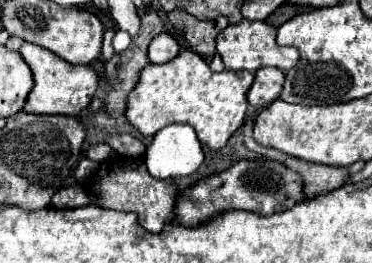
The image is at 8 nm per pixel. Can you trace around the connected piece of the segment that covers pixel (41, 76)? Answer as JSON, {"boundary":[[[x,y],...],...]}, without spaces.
{"boundary":[[[24,43],[22,45],[22,57],[28,63],[28,67],[34,73],[34,87],[26,99],[24,111],[34,113],[34,115],[72,115],[78,117],[92,101],[92,95],[98,87],[98,75],[94,73],[92,67],[82,65],[74,67],[54,55],[48,49],[42,49],[34,43]]]}

